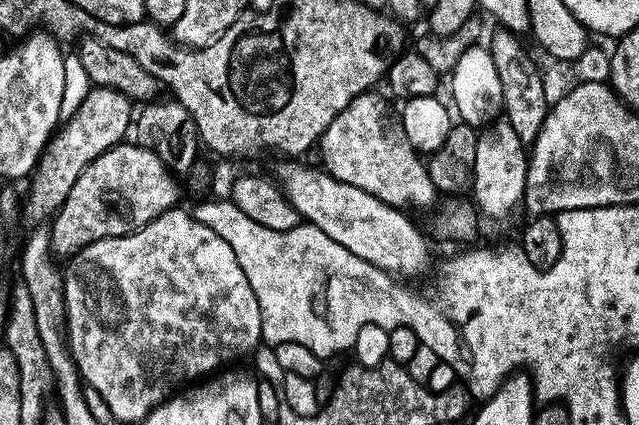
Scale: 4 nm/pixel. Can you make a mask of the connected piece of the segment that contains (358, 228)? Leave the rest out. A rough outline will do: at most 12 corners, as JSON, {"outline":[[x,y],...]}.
{"outline":[[282,160],[299,219],[398,280],[430,262],[399,207]]}

